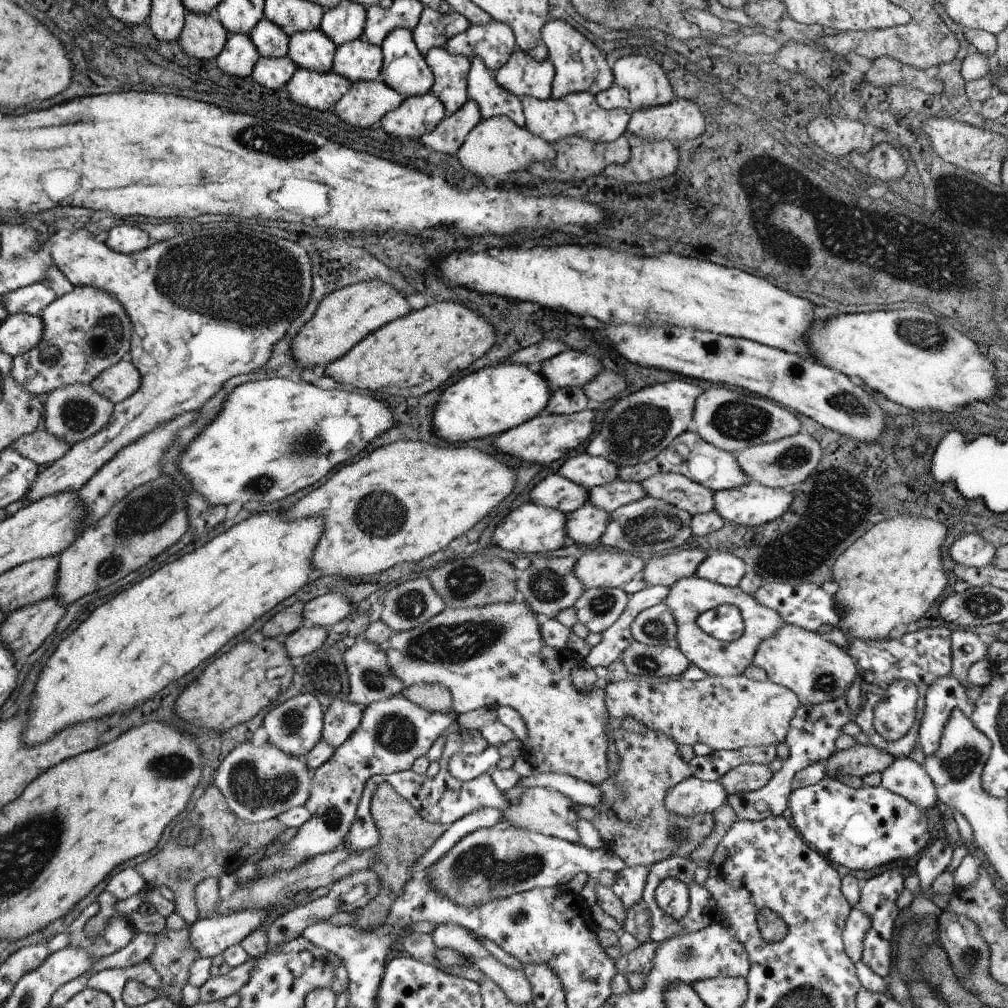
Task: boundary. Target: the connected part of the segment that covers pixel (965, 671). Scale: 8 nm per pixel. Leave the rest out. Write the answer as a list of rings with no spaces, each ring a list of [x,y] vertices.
[[[954,630],[951,634],[951,676],[959,680],[966,689],[967,697],[974,702],[982,694],[984,687],[969,681],[969,668],[976,661],[987,658],[987,648],[987,639],[970,630]]]

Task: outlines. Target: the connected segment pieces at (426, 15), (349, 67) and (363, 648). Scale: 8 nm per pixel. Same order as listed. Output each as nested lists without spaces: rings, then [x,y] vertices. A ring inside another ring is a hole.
[[[425,7],[412,36],[420,54],[426,56],[429,50],[444,47],[448,39],[462,34],[470,25],[469,20],[460,13],[443,15]]]
[[[366,38],[338,45],[333,71],[350,82],[376,81],[383,65],[383,50],[371,45]]]
[[[363,637],[358,638],[356,644],[349,649],[344,649],[343,661],[349,676],[350,690],[346,700],[351,703],[367,707],[370,704],[400,694],[405,687],[389,669],[387,654],[376,643],[371,643]]]

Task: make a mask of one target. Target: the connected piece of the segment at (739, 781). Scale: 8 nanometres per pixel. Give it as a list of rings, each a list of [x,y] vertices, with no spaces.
[[[744,763],[727,772],[718,781],[730,796],[758,790],[766,786],[772,777],[768,765]]]

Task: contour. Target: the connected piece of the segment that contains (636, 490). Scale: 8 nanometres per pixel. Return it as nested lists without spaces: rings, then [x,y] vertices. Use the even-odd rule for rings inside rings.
[[[618,478],[589,489],[589,502],[607,513],[646,496],[644,489],[638,483],[626,482]]]

